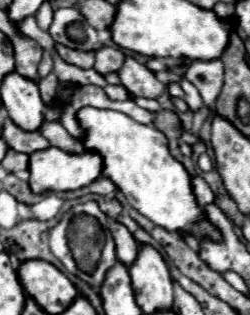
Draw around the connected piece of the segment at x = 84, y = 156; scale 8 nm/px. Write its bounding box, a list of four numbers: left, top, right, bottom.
[29,147,103,193]

